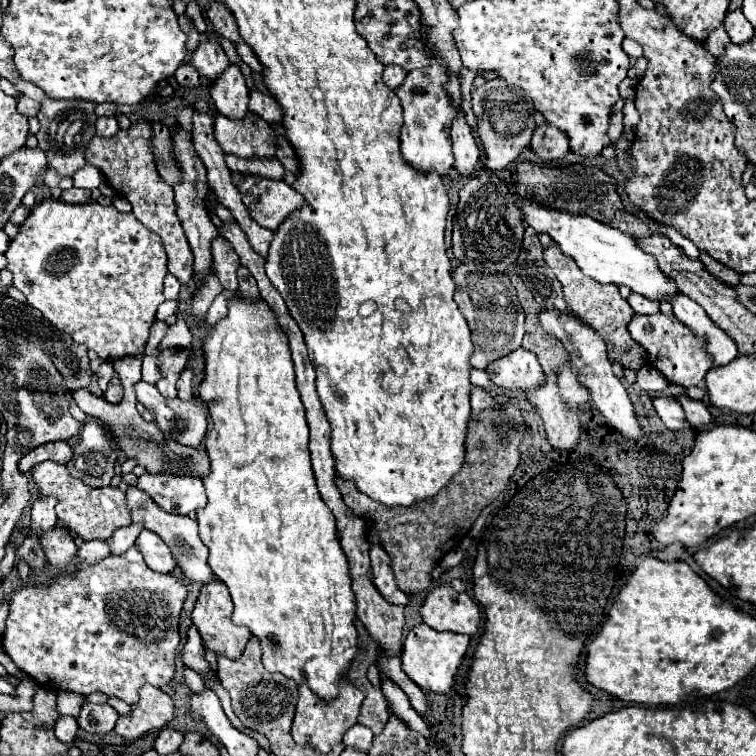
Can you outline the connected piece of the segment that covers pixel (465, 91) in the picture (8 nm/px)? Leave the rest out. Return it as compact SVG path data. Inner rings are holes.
M463 68L460 71L460 86L462 92L462 110L464 110L466 116L468 116L468 124L472 126L472 130L474 130L474 136L476 136L476 140L480 142L480 138L478 138L478 134L476 134L476 116L474 116L474 112L472 112L471 105L473 81L477 75L478 73L467 68Z

